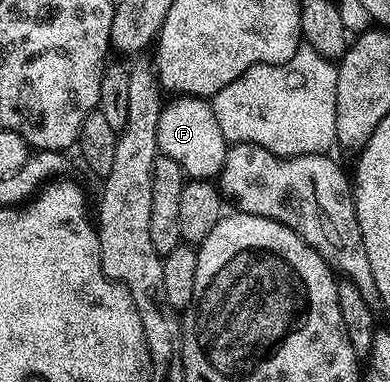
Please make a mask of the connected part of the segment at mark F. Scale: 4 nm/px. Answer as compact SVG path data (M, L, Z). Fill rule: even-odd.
M179 97L175 101L172 104L167 103L160 114L159 153L177 160L189 179L213 181L221 177L228 141L220 130L220 122L216 122L213 103L201 97Z

